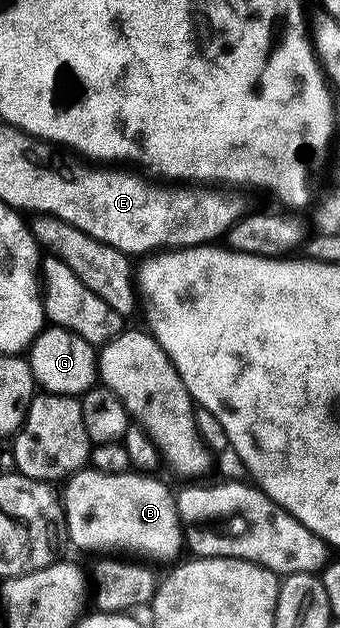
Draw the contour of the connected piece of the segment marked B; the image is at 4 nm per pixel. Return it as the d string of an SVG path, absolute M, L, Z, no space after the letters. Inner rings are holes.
M84 468L62 483L63 525L66 537L83 550L111 550L114 546L136 546L153 558L175 554L185 546L183 524L175 507L175 494L159 478L147 472L114 474L94 468Z

